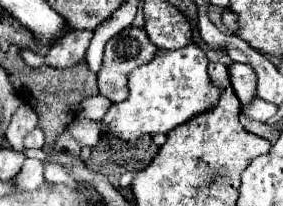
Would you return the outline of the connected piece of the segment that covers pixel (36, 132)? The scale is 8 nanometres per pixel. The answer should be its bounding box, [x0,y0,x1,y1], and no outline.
[23,127,45,149]

